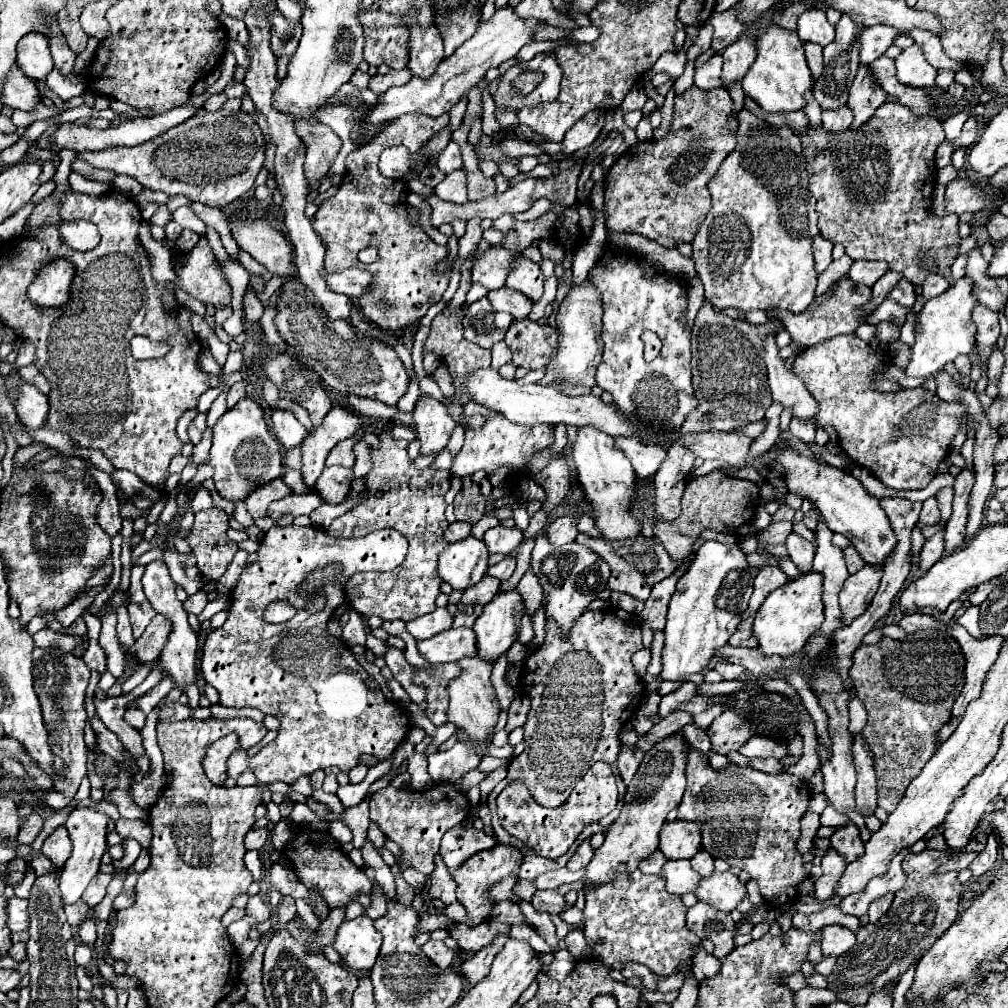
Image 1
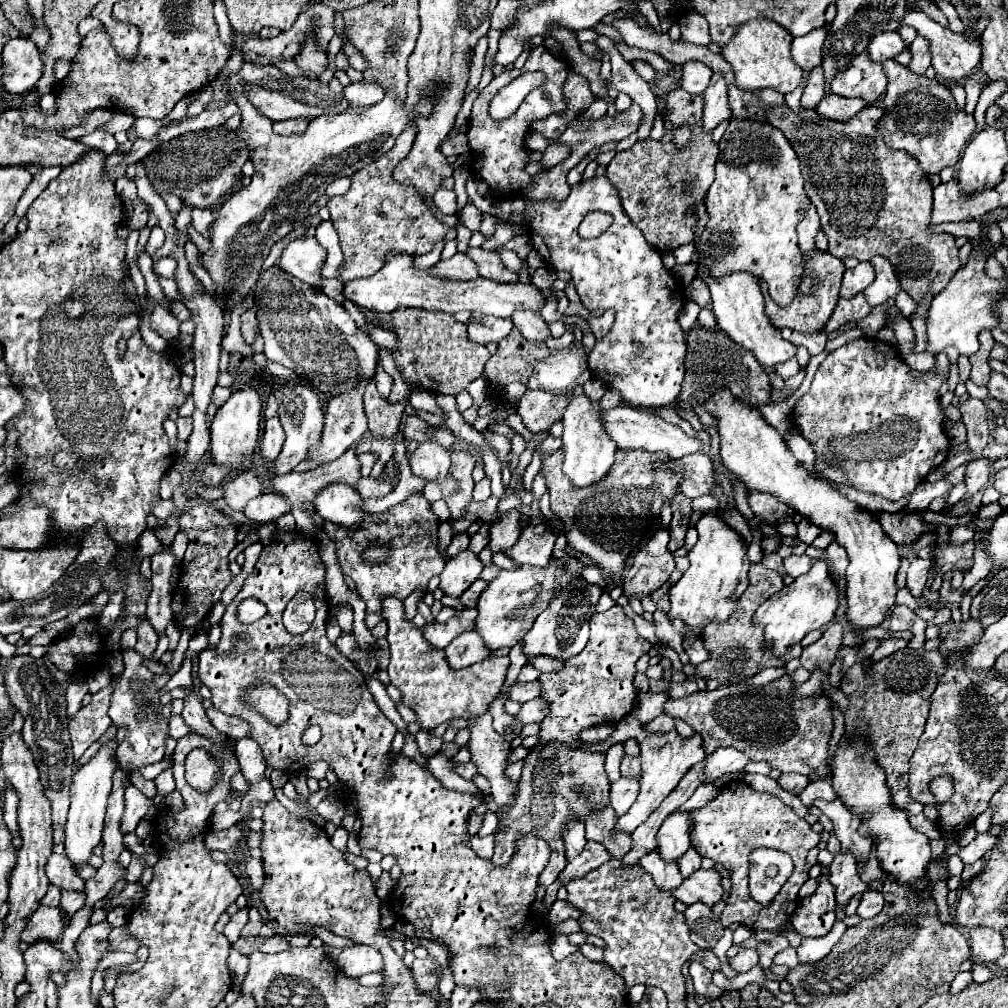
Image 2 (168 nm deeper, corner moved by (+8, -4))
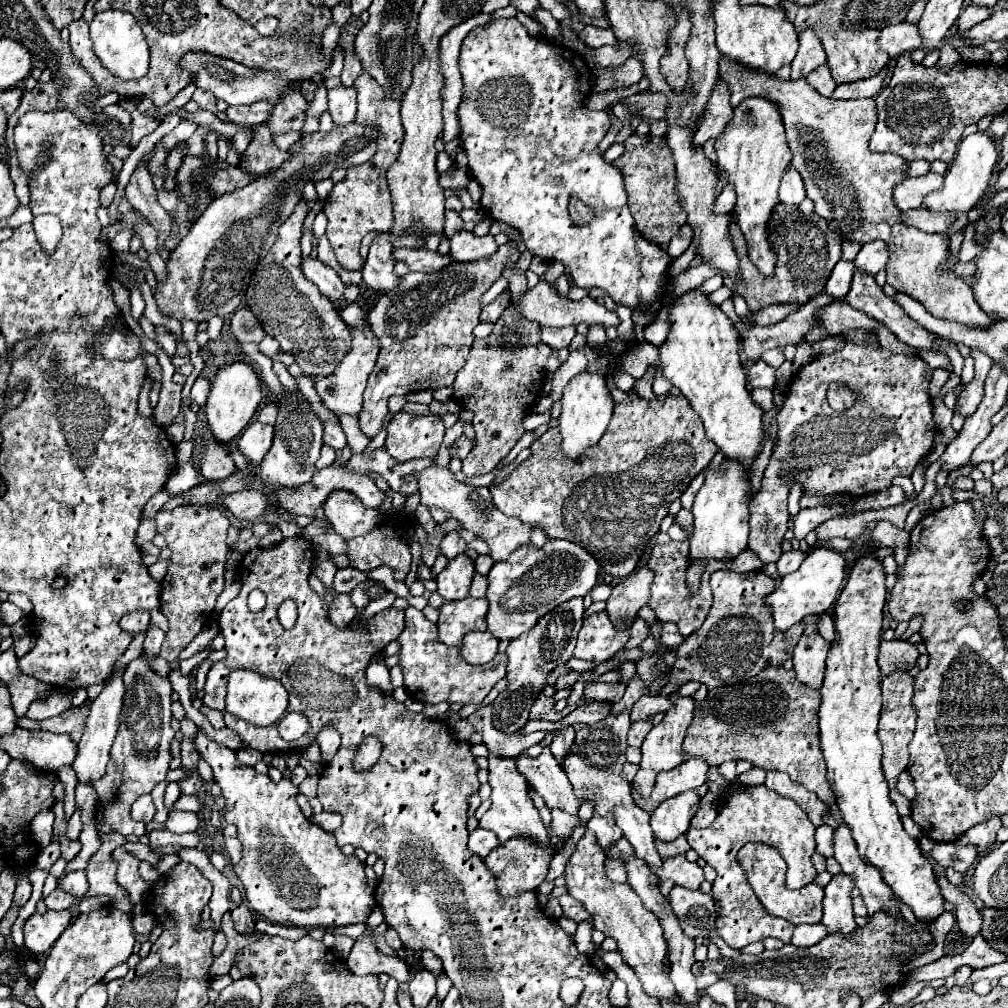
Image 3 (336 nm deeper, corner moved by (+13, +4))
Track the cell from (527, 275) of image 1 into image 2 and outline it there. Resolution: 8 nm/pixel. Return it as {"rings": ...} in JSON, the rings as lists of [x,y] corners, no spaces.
{"rings":[[[468,248],[466,256],[478,266],[478,274],[482,278],[490,278],[490,280],[498,280],[498,282],[518,280],[518,276],[514,276],[514,272],[510,272],[508,268],[502,266],[502,260],[500,260],[498,252],[494,252],[494,250]]]}

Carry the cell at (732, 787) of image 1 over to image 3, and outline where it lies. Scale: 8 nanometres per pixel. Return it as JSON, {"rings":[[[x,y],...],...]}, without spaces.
{"rings":[[[765,784],[759,786],[737,786],[735,790],[727,790],[725,804],[721,806],[721,812],[707,828],[689,828],[687,840],[693,850],[701,858],[707,860],[709,866],[717,870],[715,878],[715,890],[711,892],[713,898],[719,902],[721,910],[717,916],[717,934],[731,946],[731,948],[745,948],[751,942],[765,940],[765,938],[779,938],[783,942],[791,940],[793,924],[785,918],[771,916],[763,910],[757,896],[753,894],[751,886],[745,880],[745,874],[735,860],[741,846],[747,842],[765,842],[771,844],[783,852],[783,858],[787,862],[787,888],[803,888],[817,876],[811,854],[815,852],[815,826],[809,822],[807,814],[801,810],[801,806],[785,796],[779,796],[777,792],[769,790]]]}

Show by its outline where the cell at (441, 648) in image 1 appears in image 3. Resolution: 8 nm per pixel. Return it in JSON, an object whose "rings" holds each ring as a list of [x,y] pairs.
{"rings":[[[469,632],[459,652],[469,664],[487,664],[497,654],[497,644],[499,640],[491,632]]]}

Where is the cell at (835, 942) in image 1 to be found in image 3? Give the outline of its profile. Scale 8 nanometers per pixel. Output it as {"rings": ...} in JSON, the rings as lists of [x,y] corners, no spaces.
{"rings":[[[761,842],[745,844],[739,850],[739,864],[747,876],[747,882],[751,884],[753,892],[763,904],[765,910],[769,910],[773,916],[781,916],[789,922],[797,924],[817,924],[821,922],[821,912],[823,912],[823,888],[819,884],[812,882],[798,890],[790,890],[785,886],[785,873],[787,864],[777,852],[777,848],[761,844]]]}

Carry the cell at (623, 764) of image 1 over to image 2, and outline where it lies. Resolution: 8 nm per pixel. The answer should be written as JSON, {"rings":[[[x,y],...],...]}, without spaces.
{"rings":[[[620,778],[610,788],[610,806],[614,808],[616,816],[626,814],[626,808],[634,804],[634,798],[638,796],[638,780],[634,778]]]}

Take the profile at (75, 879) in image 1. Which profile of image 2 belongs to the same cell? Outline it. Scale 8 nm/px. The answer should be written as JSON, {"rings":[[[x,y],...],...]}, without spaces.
{"rings":[[[116,738],[108,740],[106,744],[100,746],[100,750],[88,760],[88,764],[84,764],[74,776],[72,776],[72,784],[70,784],[70,814],[68,814],[68,822],[66,822],[66,840],[64,840],[64,848],[68,852],[68,858],[74,862],[74,866],[84,866],[86,860],[92,856],[92,850],[96,844],[100,844],[102,840],[102,826],[104,826],[104,814],[106,814],[106,802],[110,796],[110,788],[112,788],[112,774],[116,770]]]}

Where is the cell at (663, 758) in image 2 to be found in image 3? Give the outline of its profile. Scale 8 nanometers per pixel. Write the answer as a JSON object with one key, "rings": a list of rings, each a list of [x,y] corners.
{"rings":[[[677,692],[671,694],[671,700],[675,702],[675,706],[665,712],[665,718],[649,732],[649,736],[645,738],[645,742],[641,746],[643,758],[641,758],[641,764],[639,764],[639,772],[637,772],[635,780],[633,780],[633,790],[639,796],[649,796],[653,792],[653,782],[655,782],[655,778],[657,778],[659,772],[675,768],[677,764],[681,764],[685,760],[683,738],[685,738],[685,730],[687,730],[691,718],[693,718],[695,702],[693,702],[693,698],[683,698]]]}

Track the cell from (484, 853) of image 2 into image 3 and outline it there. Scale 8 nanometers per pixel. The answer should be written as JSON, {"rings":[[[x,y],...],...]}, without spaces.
{"rings":[[[477,828],[475,832],[469,834],[469,850],[481,858],[485,858],[497,844],[499,844],[497,836],[493,836],[493,832],[489,832],[489,830]]]}

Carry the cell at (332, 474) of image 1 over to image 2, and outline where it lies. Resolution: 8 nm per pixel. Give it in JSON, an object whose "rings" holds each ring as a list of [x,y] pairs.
{"rings":[[[346,484],[326,486],[316,496],[314,506],[324,520],[350,530],[358,530],[366,518],[366,512],[362,510],[362,496]]]}

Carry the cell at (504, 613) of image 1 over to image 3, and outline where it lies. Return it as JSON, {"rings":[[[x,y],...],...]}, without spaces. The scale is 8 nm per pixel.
{"rings":[[[549,540],[543,548],[535,548],[533,544],[517,548],[505,562],[495,562],[493,568],[487,574],[487,600],[489,600],[489,612],[487,612],[487,630],[497,640],[513,640],[533,628],[533,624],[565,600],[571,600],[575,596],[585,596],[595,584],[597,584],[597,572],[599,564],[597,560],[585,552],[579,544],[567,542],[567,540]]]}

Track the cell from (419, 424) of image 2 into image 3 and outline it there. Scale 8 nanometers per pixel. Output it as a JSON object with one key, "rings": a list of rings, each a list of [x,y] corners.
{"rings":[[[461,436],[461,438],[457,438],[457,440],[455,440],[455,444],[449,448],[449,454],[451,454],[451,458],[453,458],[453,456],[457,456],[457,458],[465,460],[465,458],[467,458],[467,454],[471,452],[471,448],[473,448],[471,440],[469,440],[467,436]]]}

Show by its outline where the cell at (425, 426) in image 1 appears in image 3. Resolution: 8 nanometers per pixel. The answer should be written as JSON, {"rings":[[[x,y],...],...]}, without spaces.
{"rings":[[[433,460],[431,466],[427,466],[419,476],[419,492],[421,492],[421,504],[443,508],[451,514],[451,518],[459,520],[467,530],[475,532],[481,540],[485,540],[491,548],[493,560],[505,560],[515,552],[519,546],[525,546],[531,542],[531,532],[527,524],[523,524],[517,518],[509,518],[503,512],[499,512],[491,500],[489,488],[475,488],[463,482],[457,482],[453,472],[449,468],[443,468]]]}

